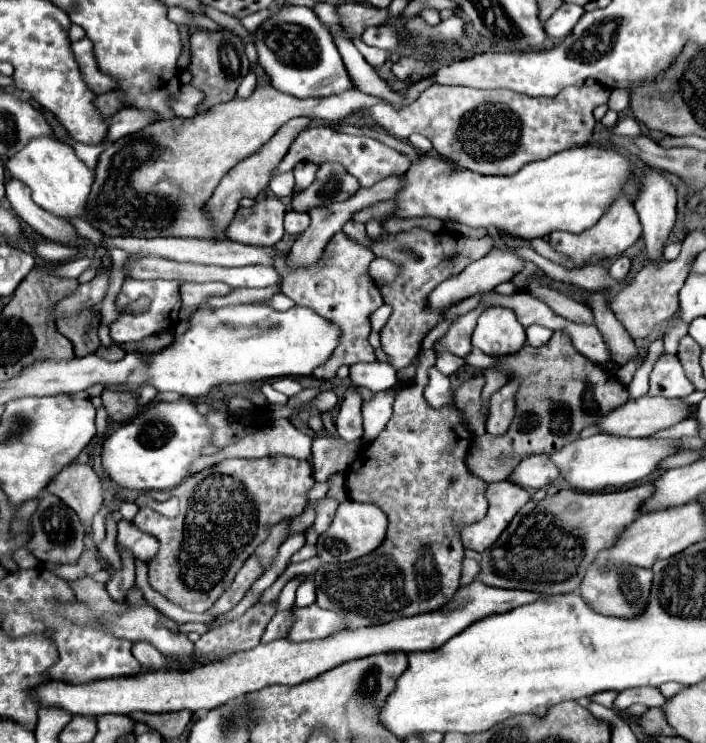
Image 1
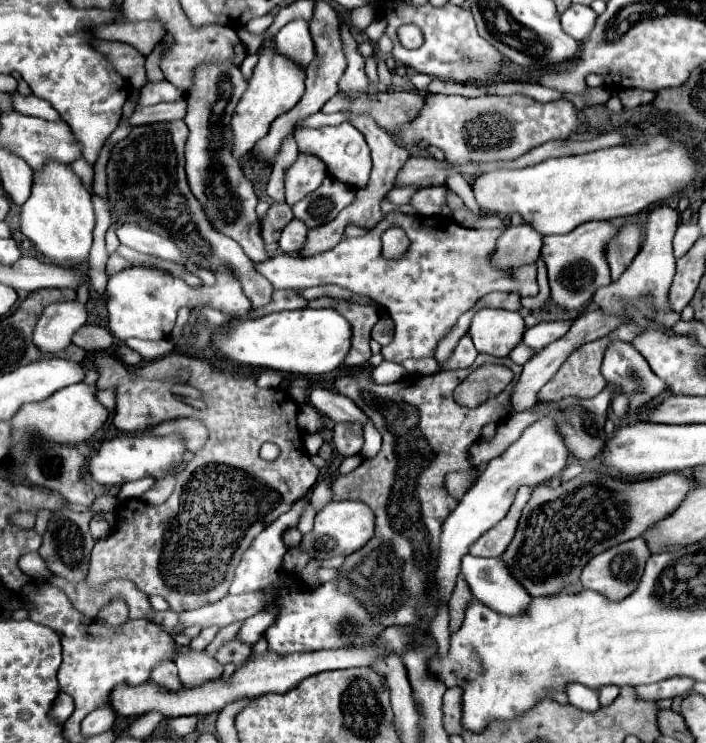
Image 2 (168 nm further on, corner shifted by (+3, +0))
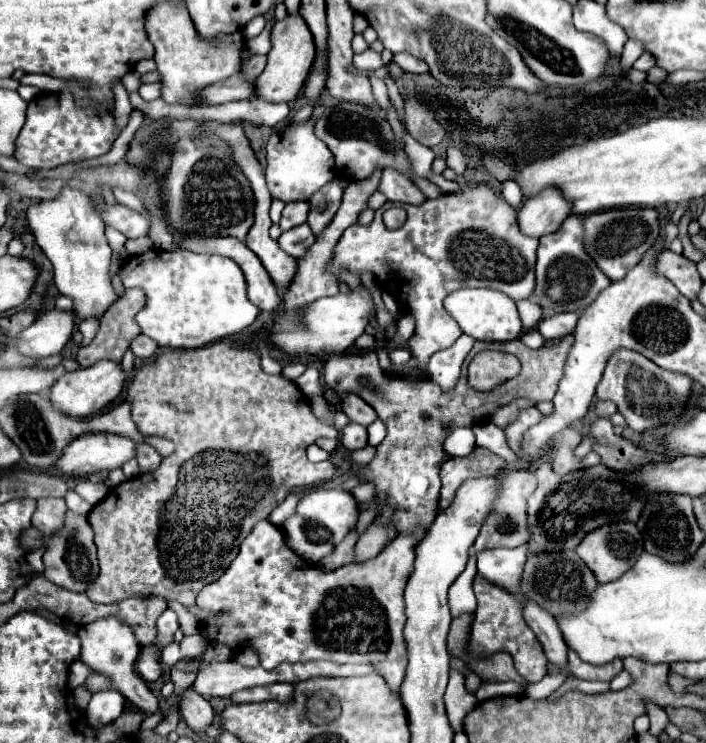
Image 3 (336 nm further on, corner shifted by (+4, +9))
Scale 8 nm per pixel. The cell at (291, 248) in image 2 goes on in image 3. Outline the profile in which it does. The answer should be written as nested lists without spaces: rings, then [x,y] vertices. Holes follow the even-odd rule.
[[[300,224],[300,226],[294,226],[292,230],[282,232],[282,236],[278,238],[278,244],[292,258],[300,258],[308,250],[308,246],[312,246],[312,240],[314,240],[314,234],[308,228],[308,224]]]

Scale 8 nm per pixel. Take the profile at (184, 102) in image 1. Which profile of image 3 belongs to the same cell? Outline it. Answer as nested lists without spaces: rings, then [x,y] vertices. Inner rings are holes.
[[[156,82],[156,84],[142,84],[140,90],[138,90],[138,94],[140,94],[144,100],[156,100],[156,98],[160,98],[160,94],[162,94],[162,84],[160,84],[160,82]]]

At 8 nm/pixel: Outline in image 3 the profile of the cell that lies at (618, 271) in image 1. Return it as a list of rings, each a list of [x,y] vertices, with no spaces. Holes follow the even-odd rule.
[[[614,208],[596,212],[584,218],[584,246],[586,252],[596,260],[598,268],[610,278],[620,280],[626,272],[638,264],[642,254],[660,236],[658,212],[654,208]]]

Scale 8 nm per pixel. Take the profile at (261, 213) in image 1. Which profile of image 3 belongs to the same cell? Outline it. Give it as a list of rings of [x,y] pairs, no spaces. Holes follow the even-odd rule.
[[[300,200],[298,202],[288,202],[284,206],[282,218],[280,218],[280,228],[290,230],[298,224],[304,224],[306,216],[308,216],[308,202],[300,202]]]

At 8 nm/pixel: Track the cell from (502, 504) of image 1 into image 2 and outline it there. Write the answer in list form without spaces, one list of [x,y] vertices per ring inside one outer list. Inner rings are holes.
[[[521,487],[517,491],[517,497],[507,513],[507,517],[503,521],[499,521],[495,527],[491,527],[487,533],[483,533],[471,547],[471,555],[475,557],[501,557],[501,555],[493,555],[493,553],[505,553],[505,549],[509,547],[509,541],[513,539],[513,533],[517,529],[517,521],[521,517],[521,509],[525,507],[525,503],[531,497],[531,487]]]

